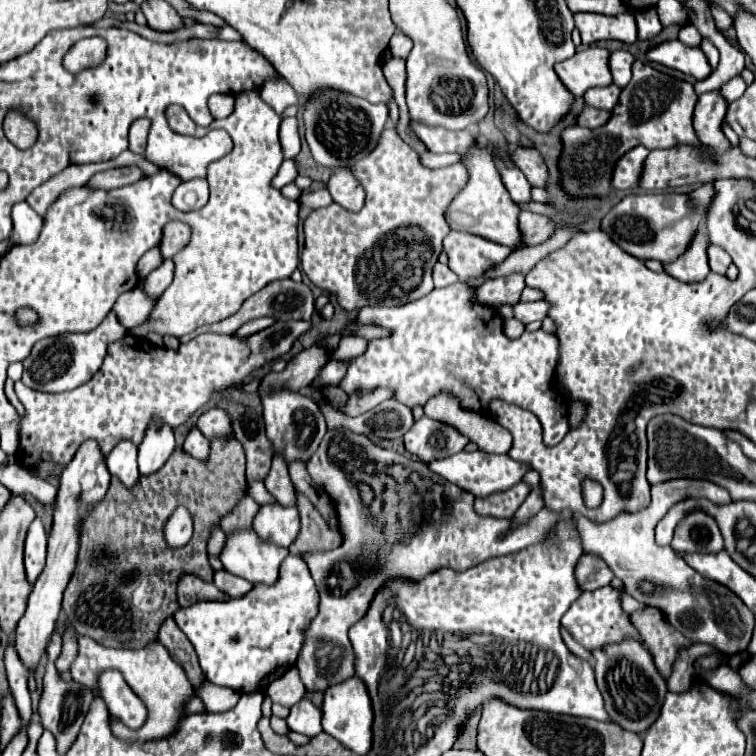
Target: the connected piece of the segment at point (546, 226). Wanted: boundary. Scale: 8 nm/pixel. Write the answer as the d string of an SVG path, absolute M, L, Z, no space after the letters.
M522 211L518 221L520 221L520 229L522 229L522 235L524 235L524 245L526 247L544 243L556 231L554 221L550 221L544 215L536 215L532 211Z

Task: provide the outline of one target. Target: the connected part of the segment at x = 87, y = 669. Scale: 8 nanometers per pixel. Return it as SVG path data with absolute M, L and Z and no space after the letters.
M78 637L78 657L70 669L72 679L80 681L82 685L88 685L88 689L94 691L96 677L100 677L100 673L108 669L120 671L128 687L144 701L148 709L148 717L140 729L126 729L126 725L120 725L120 721L112 717L110 729L122 741L152 741L156 737L166 737L168 733L172 733L172 729L176 729L176 721L186 715L186 705L190 703L190 699L196 697L194 687L188 681L184 669L176 661L172 661L168 651L158 641L146 645L144 649L110 649L98 645L90 637Z

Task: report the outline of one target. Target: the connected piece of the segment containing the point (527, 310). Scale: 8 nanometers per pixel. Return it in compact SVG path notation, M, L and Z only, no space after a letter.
M534 301L534 303L520 303L514 307L514 317L520 319L524 325L532 323L532 321L542 321L548 317L552 305L548 305L546 301Z

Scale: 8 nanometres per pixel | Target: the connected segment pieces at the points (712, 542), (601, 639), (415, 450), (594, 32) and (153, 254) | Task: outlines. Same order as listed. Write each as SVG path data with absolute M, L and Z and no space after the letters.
M692 511L678 523L670 545L676 553L718 553L724 549L724 539L710 515Z
M612 585L600 587L596 591L584 591L582 597L562 617L562 627L574 637L576 643L580 643L590 653L594 649L602 649L604 645L612 645L628 639L634 639L644 645L640 631L632 625L630 615L622 609L622 591Z
M422 417L412 425L412 429L404 435L406 451L422 459L424 463L432 463L438 459L446 459L454 453L460 453L466 447L468 439L460 435L456 429Z
M632 11L614 15L614 17L600 15L600 13L576 13L574 23L576 23L576 29L580 31L584 45L590 45L602 39L618 39L624 43L636 41L636 21Z
M154 247L154 249L150 249L148 253L144 253L144 255L140 257L140 261L138 261L138 265L136 265L136 271L138 271L140 277L146 277L146 275L148 275L150 271L154 271L160 263L162 263L160 249Z

